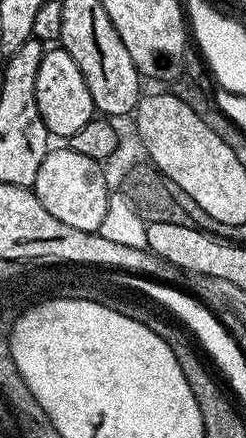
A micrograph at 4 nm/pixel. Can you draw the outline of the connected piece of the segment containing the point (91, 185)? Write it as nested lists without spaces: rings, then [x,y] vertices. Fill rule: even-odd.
[[[53,147],[43,159],[39,175],[35,175],[35,183],[31,188],[39,203],[43,203],[43,207],[47,207],[55,219],[67,223],[67,227],[79,227],[79,231],[96,233],[103,223],[111,192],[101,168],[102,162],[87,155],[79,155],[79,151]]]

